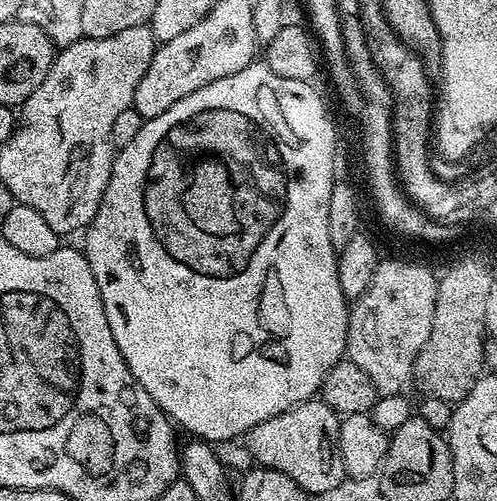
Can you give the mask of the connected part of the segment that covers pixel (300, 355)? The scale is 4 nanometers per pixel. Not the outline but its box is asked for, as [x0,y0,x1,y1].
[84,60,350,444]

